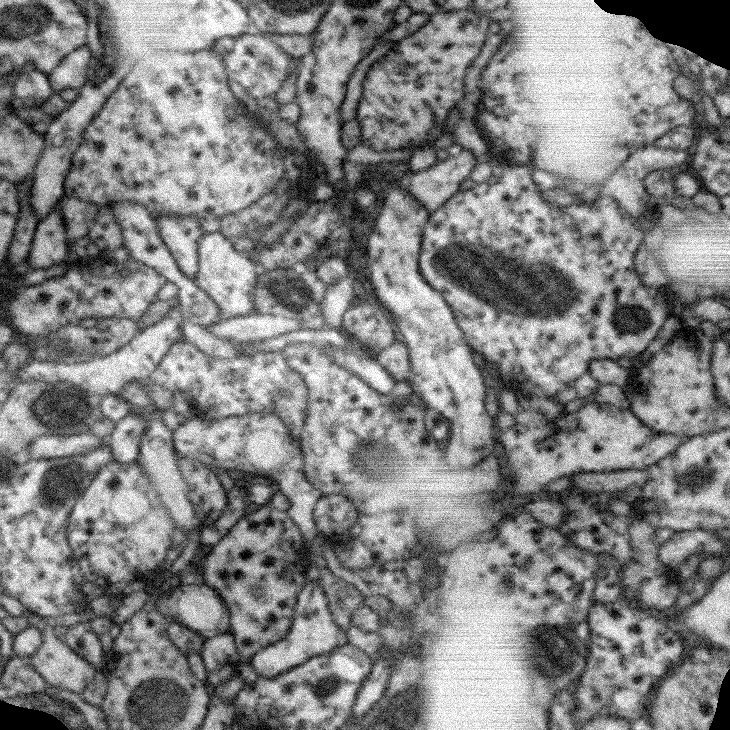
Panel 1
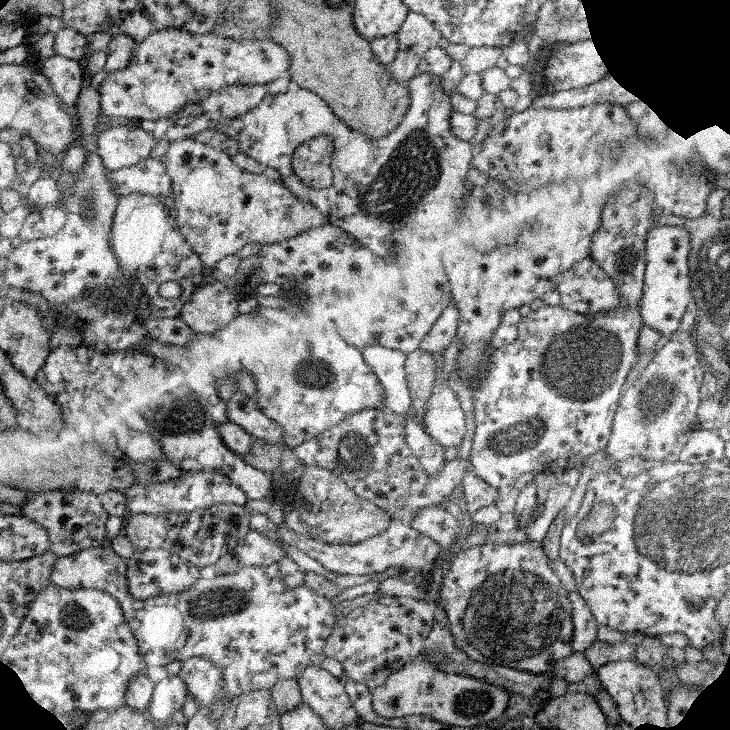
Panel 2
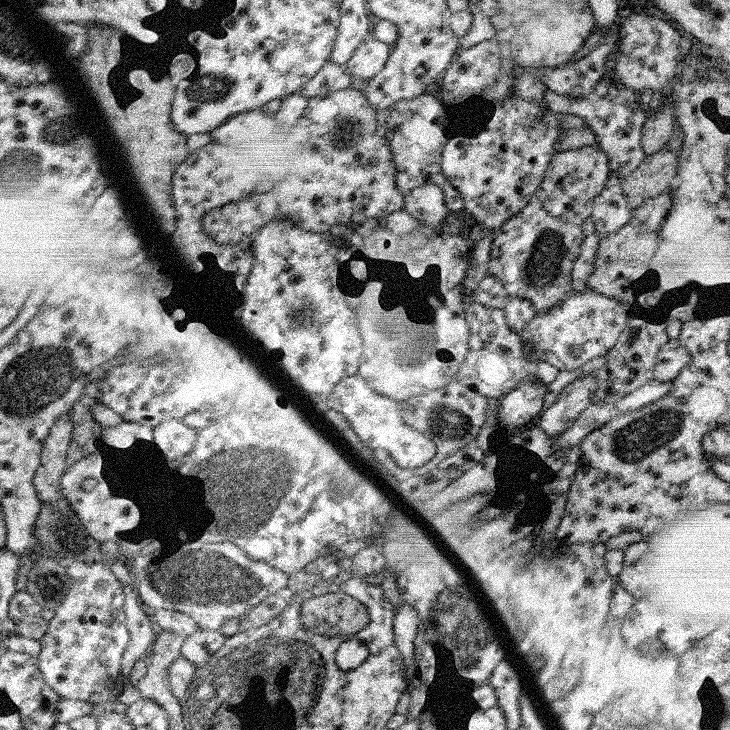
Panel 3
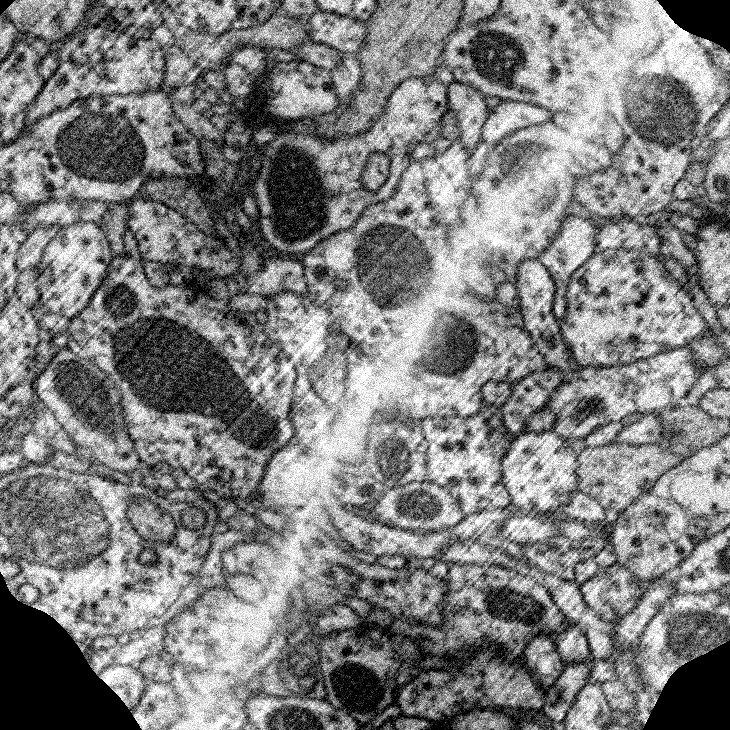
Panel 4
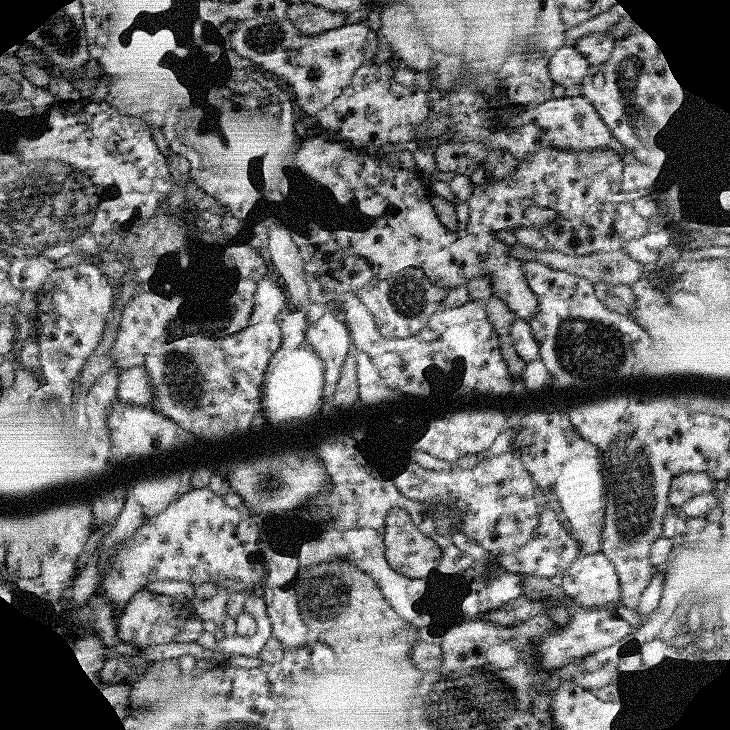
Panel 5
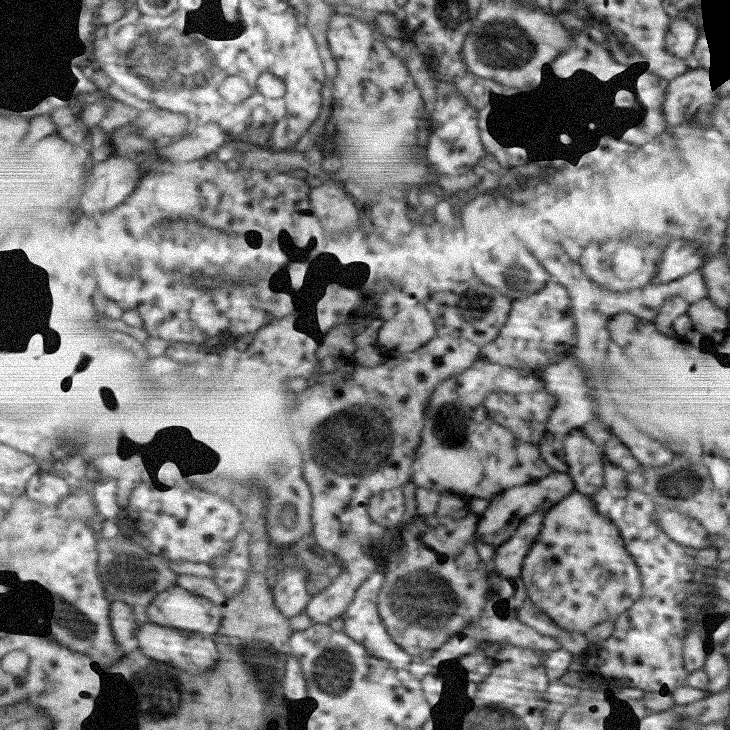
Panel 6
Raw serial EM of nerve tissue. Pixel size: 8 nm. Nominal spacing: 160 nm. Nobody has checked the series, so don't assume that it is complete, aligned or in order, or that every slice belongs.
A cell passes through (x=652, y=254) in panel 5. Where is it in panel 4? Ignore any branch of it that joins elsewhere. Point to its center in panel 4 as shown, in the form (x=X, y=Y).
(x=539, y=469)

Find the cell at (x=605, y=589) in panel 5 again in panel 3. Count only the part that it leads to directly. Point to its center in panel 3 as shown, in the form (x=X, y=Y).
(x=370, y=58)

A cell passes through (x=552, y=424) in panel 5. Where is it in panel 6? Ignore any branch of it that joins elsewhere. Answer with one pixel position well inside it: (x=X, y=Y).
(x=508, y=558)

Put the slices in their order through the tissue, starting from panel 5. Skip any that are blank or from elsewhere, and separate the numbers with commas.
5, 2, 3, 4, 6, 1

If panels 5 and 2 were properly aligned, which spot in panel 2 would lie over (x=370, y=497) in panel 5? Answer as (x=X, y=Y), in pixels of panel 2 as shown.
(x=352, y=204)

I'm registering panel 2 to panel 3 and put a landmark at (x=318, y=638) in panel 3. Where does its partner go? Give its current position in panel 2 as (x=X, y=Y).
(x=623, y=524)

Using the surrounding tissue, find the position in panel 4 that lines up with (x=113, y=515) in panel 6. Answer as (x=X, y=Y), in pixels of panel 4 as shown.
(x=234, y=65)

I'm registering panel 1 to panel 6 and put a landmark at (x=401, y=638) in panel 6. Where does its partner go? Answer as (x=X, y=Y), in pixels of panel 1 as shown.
(x=274, y=636)

